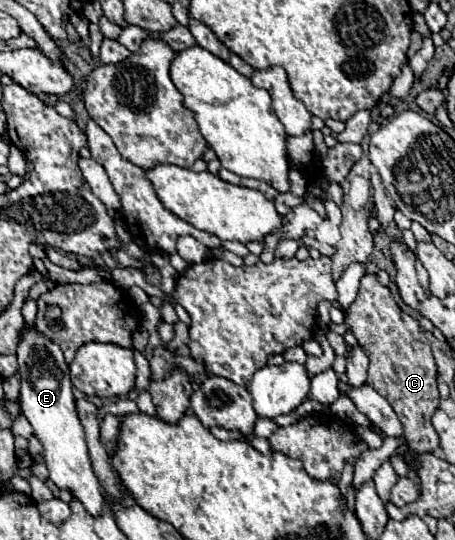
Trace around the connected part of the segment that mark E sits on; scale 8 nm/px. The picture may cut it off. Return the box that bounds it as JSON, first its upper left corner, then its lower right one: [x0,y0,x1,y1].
[16,324,104,516]

